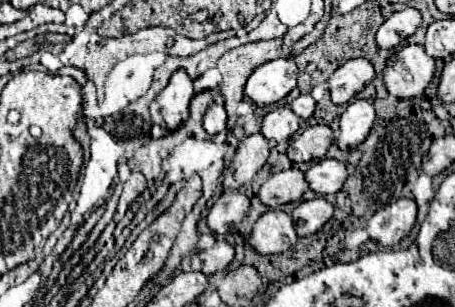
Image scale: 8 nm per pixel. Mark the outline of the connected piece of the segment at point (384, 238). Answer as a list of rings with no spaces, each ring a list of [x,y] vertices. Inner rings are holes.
[[[400,198],[394,204],[376,210],[366,224],[366,232],[374,242],[390,248],[410,234],[414,222],[416,202],[410,198]]]

